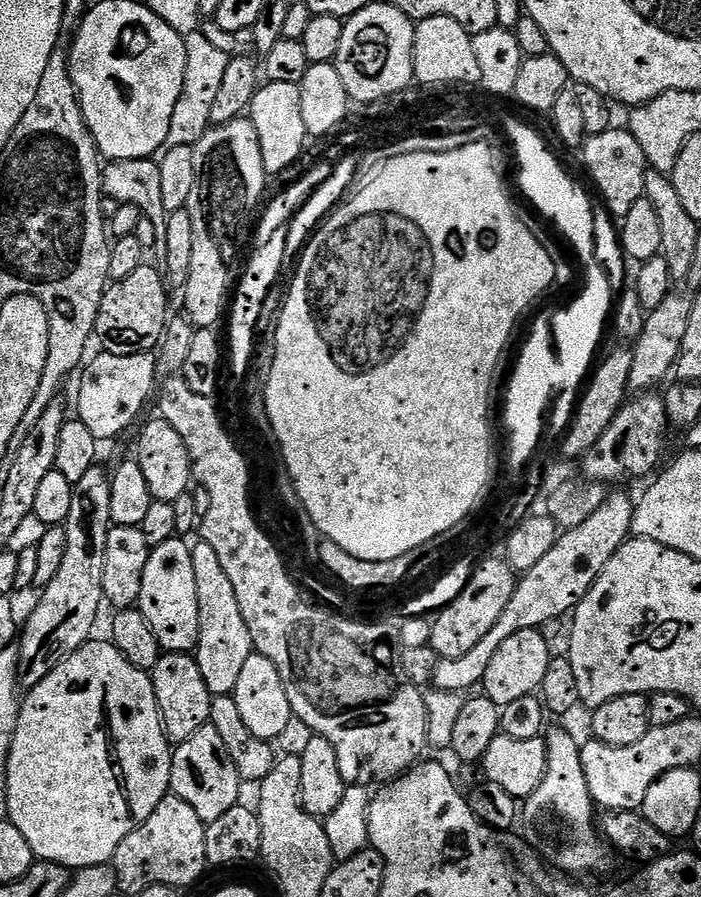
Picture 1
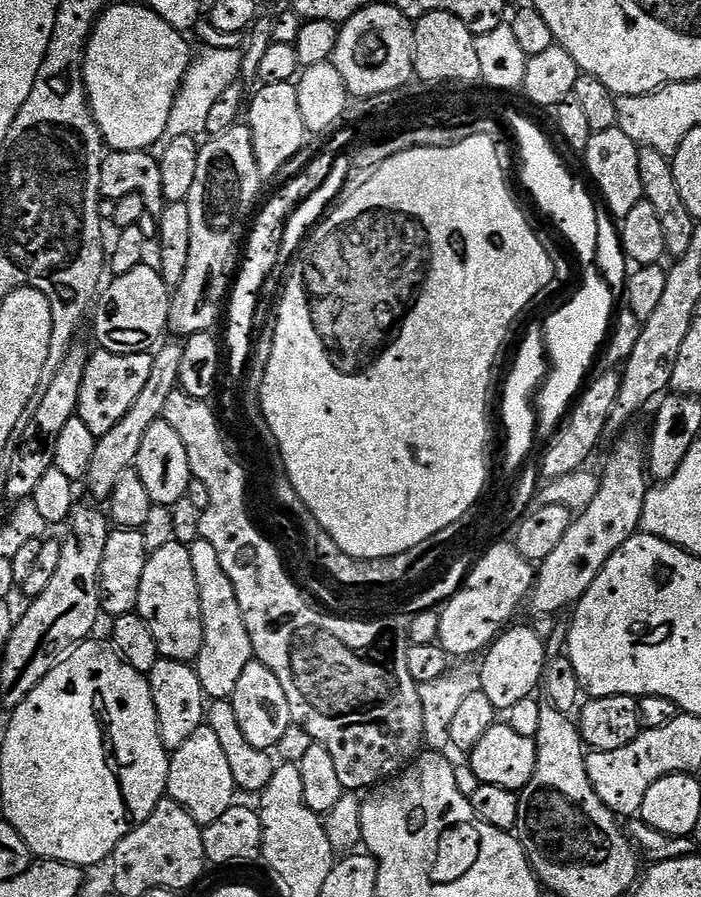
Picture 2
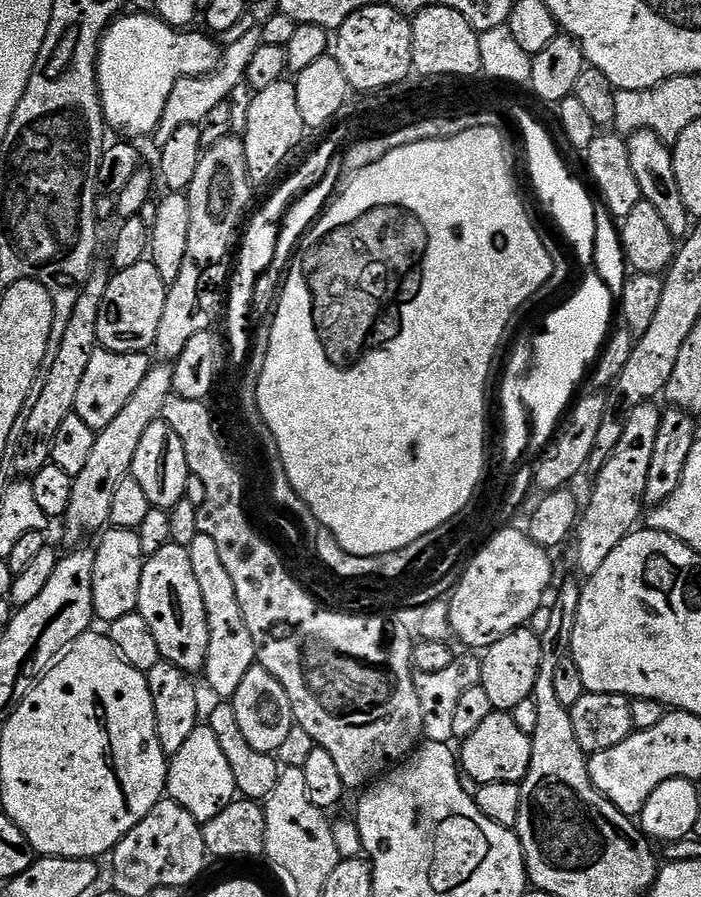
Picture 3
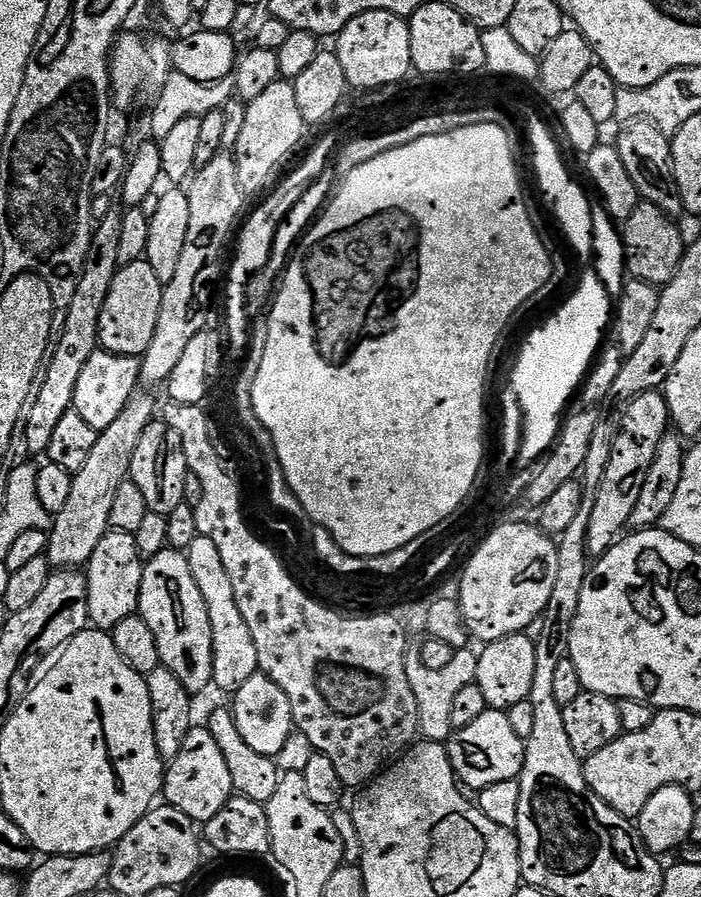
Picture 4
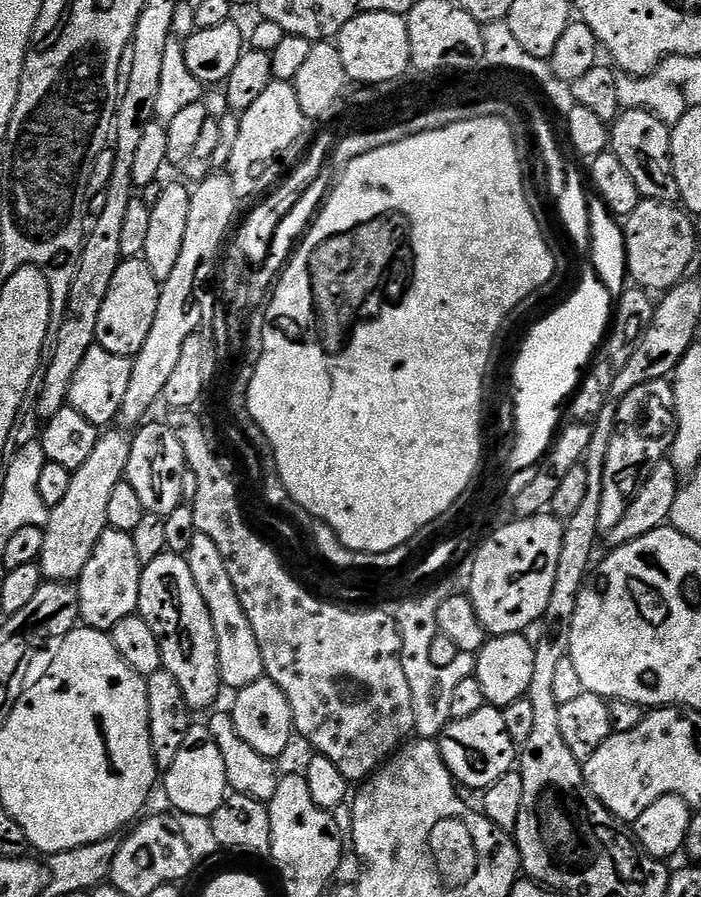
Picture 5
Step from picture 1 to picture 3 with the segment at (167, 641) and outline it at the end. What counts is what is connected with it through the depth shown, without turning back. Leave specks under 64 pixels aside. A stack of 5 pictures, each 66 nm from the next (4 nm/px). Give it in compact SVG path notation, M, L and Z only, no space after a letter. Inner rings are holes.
M167 544L158 550L158 554L147 557L142 570L142 586L138 590L139 612L150 626L154 638L158 642L161 660L168 660L178 670L189 674L200 674L204 671L206 650L210 646L210 626L206 622L206 606L202 602L202 590L198 590L198 582L194 578L194 570L190 567L190 554L187 548L177 544Z

